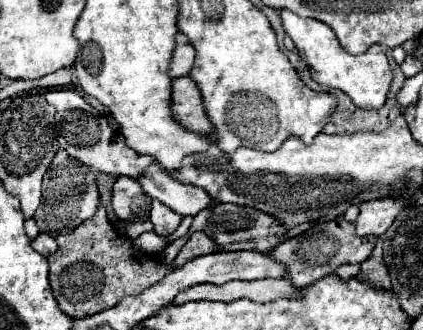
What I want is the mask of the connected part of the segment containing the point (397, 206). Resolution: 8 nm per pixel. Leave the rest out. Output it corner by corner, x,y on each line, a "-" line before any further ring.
379,199
379,201
367,201
361,205
361,213
355,221
355,229
359,237
367,235
383,235
395,217
405,209
403,199

